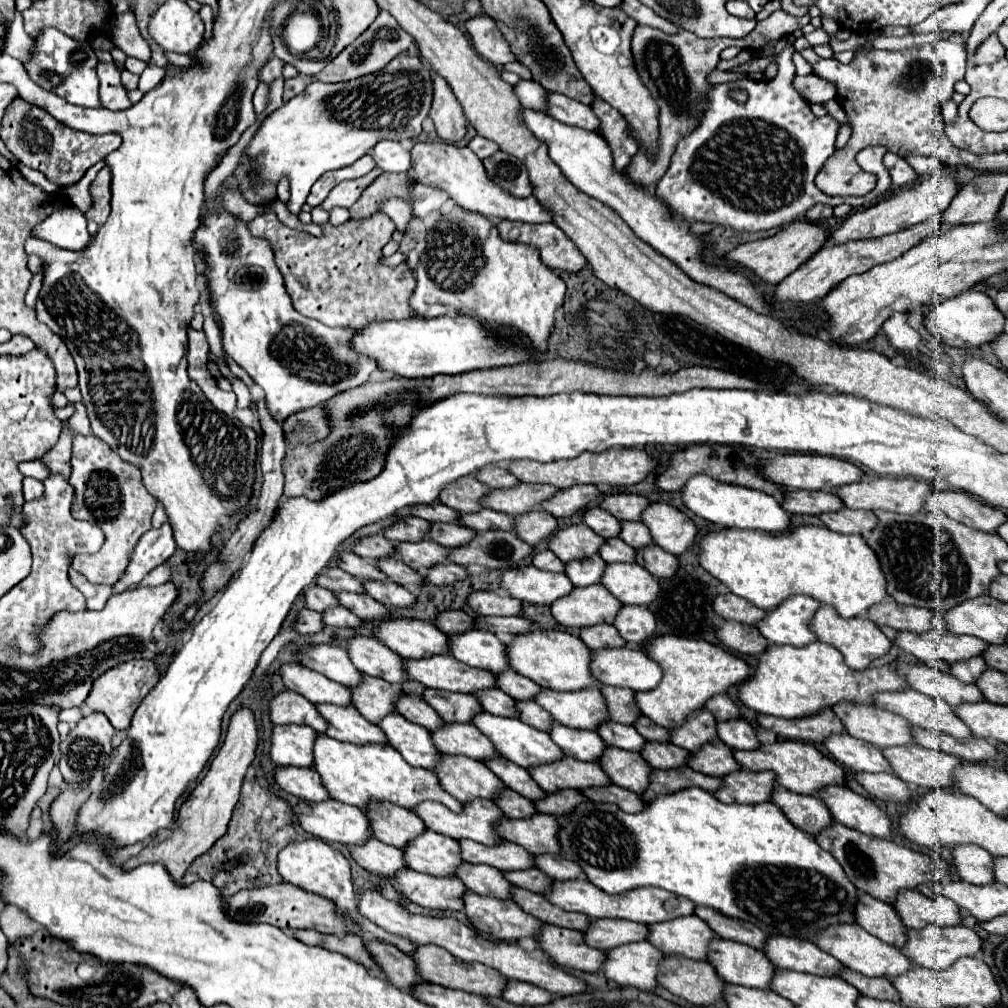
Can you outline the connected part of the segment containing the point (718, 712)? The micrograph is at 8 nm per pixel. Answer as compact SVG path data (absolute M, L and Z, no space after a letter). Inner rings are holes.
M719 694L719 696L713 696L713 700L707 700L705 704L707 710L713 712L713 716L717 720L731 720L731 718L739 718L739 710L737 706L725 696L725 694Z

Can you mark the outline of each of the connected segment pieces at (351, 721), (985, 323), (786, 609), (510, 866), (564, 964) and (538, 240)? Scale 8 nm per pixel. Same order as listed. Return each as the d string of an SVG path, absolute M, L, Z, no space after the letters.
M315 704L319 714L327 722L327 736L341 740L341 742L353 742L353 744L367 744L377 742L385 744L387 738L375 724L365 720L355 708L351 706L333 706L333 704Z
M967 290L953 300L935 300L931 312L925 316L925 326L941 342L953 348L979 348L985 342L991 342L999 332L1003 332L1005 318L995 306L995 302L977 290Z
M791 596L777 608L771 608L755 628L771 644L811 644L815 636L809 630L809 622L819 606L819 600L811 596Z
M459 840L463 860L471 864L487 864L497 870L525 870L533 866L533 856L525 850L519 848L519 844L513 842L503 842L495 846L483 846L473 840Z
M545 924L543 936L535 938L541 950L561 968L573 968L583 972L599 972L605 952L589 948L583 942L583 934L559 926Z
M499 220L497 228L504 240L508 239L513 228L519 228L521 234L517 242L535 246L541 250L541 258L547 266L565 270L565 272L579 272L587 266L587 258L579 252L579 248L573 248L571 238L555 224L523 224L509 220Z

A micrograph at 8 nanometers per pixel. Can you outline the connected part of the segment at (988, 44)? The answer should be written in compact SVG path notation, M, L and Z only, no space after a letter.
M989 36L973 54L973 64L993 64L995 60L1001 60L1005 58L1005 48L1001 46L1001 42L997 40L997 36Z

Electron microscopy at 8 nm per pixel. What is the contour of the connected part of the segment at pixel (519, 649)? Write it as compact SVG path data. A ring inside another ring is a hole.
M531 630L513 636L507 644L507 662L517 674L527 676L541 688L581 690L597 686L597 680L587 668L591 662L591 650L587 650L581 638L575 638L563 630Z

